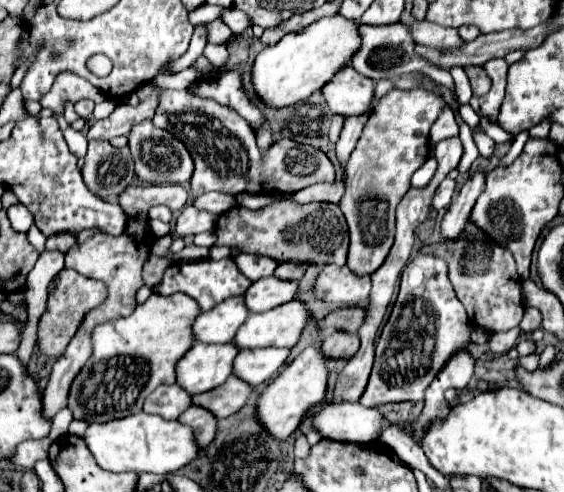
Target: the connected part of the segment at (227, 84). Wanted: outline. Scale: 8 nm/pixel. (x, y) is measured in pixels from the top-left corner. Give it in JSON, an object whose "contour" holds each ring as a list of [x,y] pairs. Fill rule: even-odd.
{"contour":[[[228,71],[218,75],[214,81],[214,87],[194,87],[192,93],[216,99],[222,105],[234,107],[234,111],[240,111],[240,115],[252,125],[252,129],[260,129],[264,123],[264,115],[258,107],[254,107],[248,97],[242,91],[242,79],[238,71]],[[202,89],[202,91],[200,91]]]}

